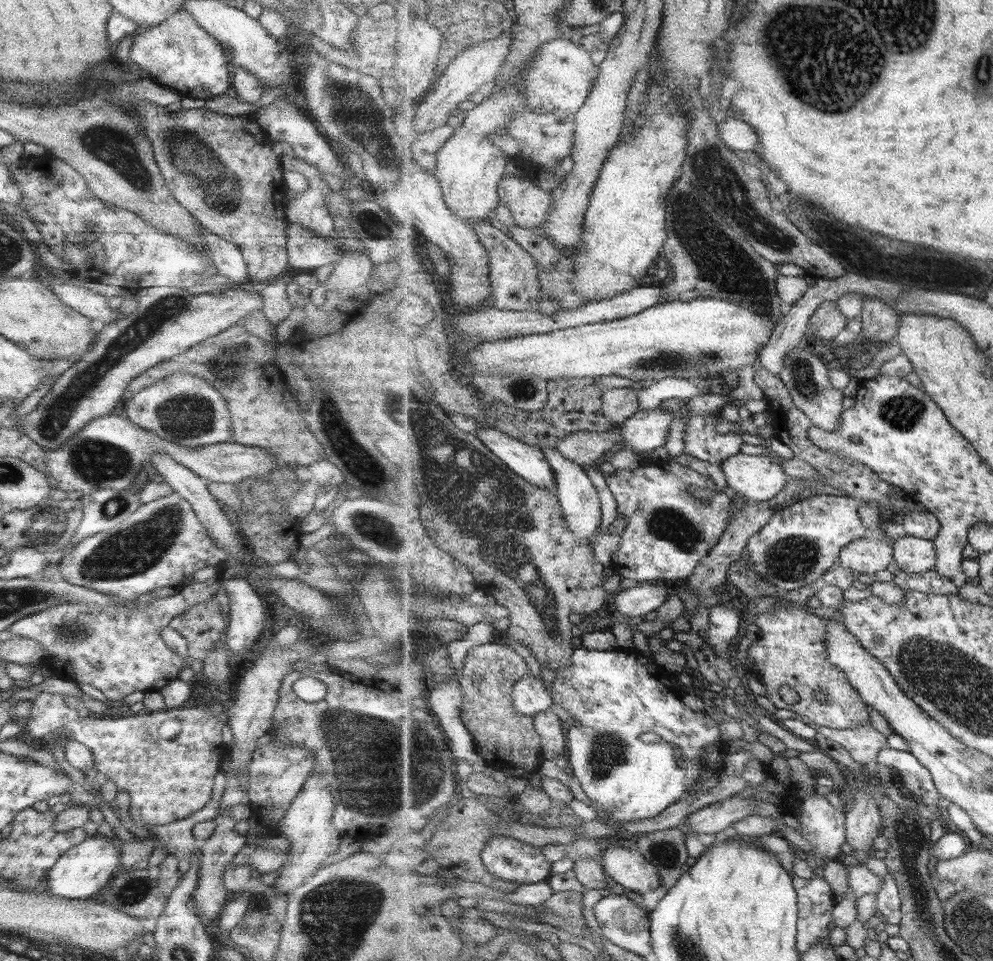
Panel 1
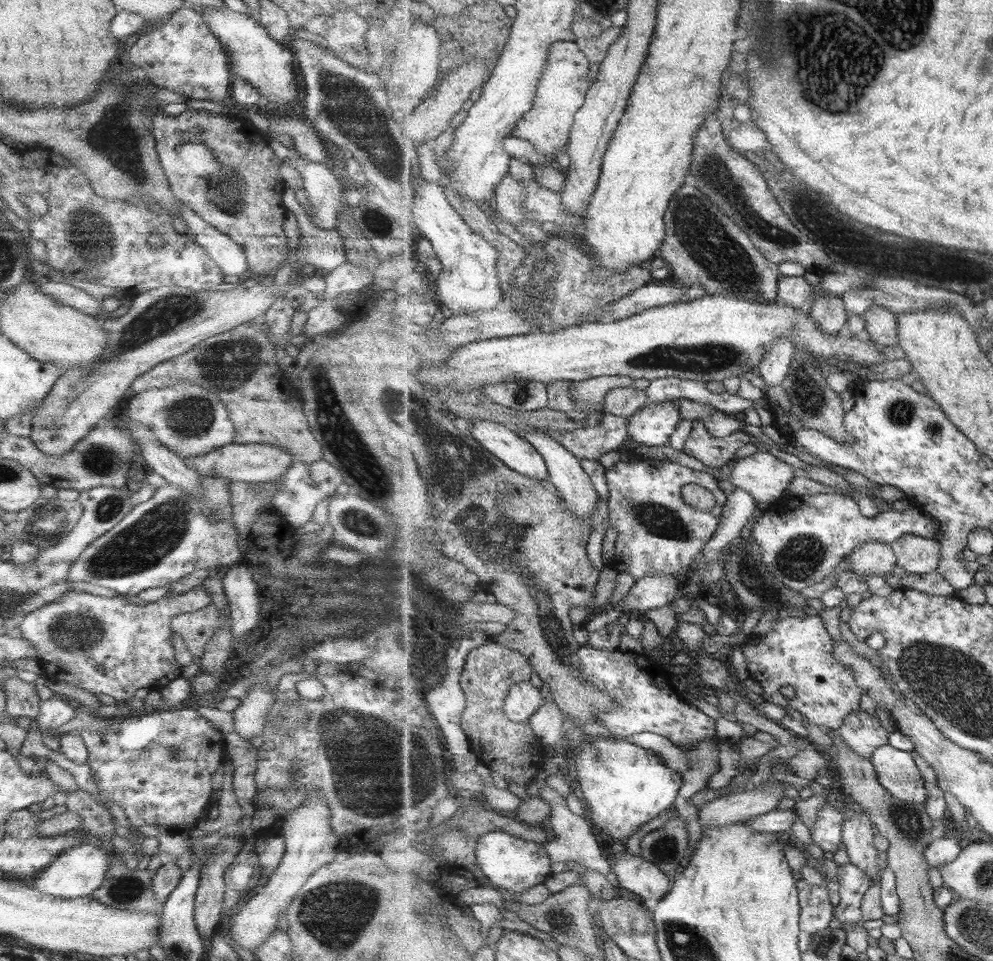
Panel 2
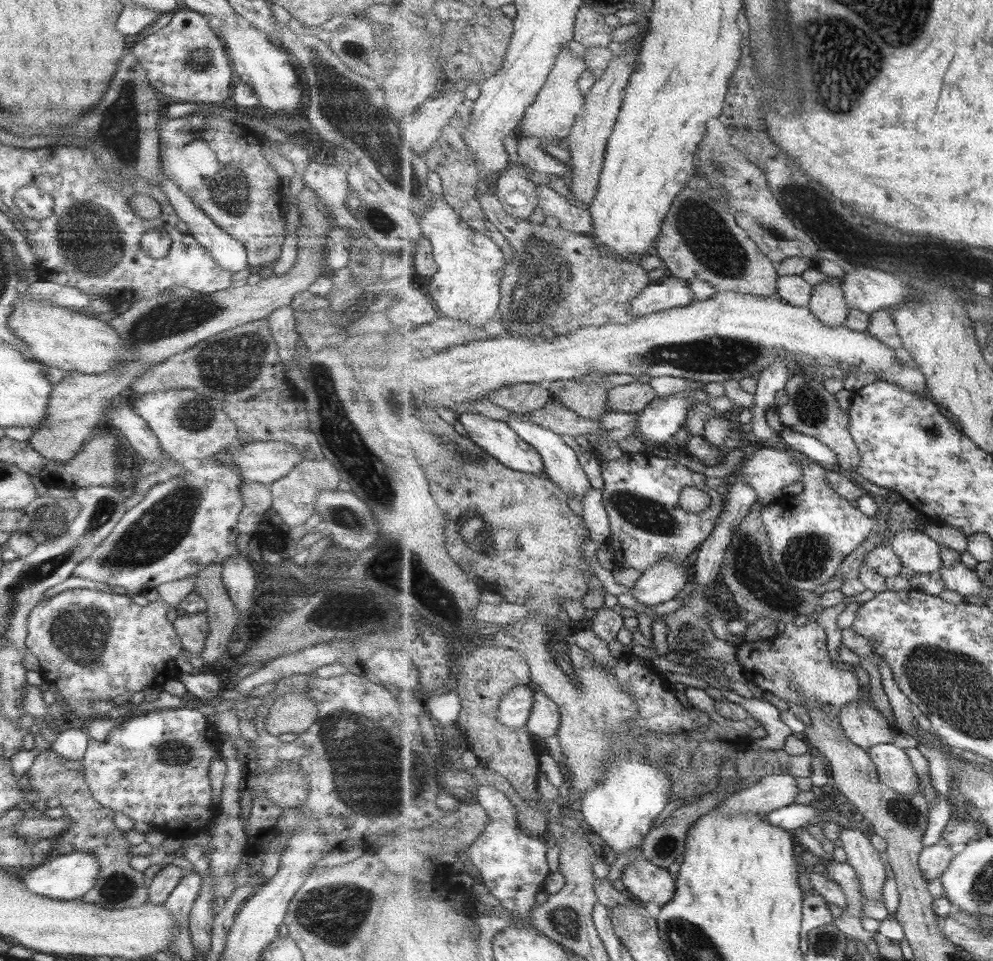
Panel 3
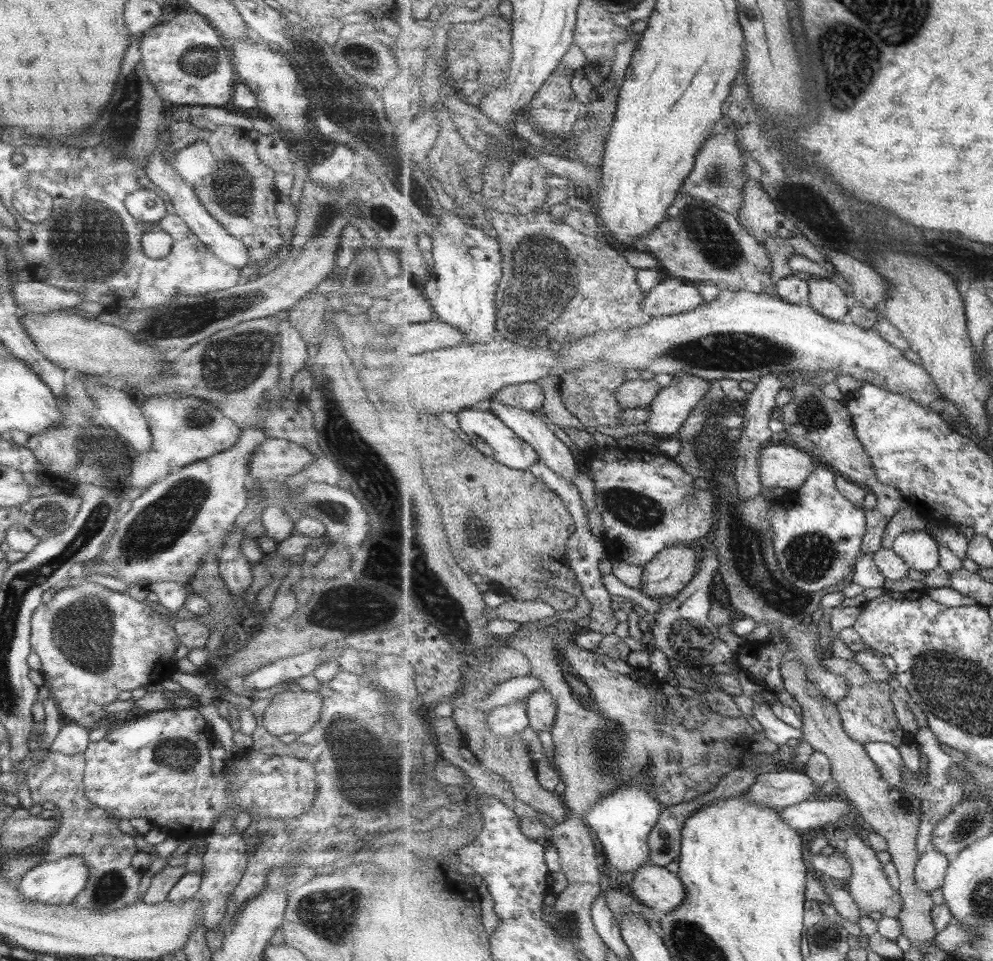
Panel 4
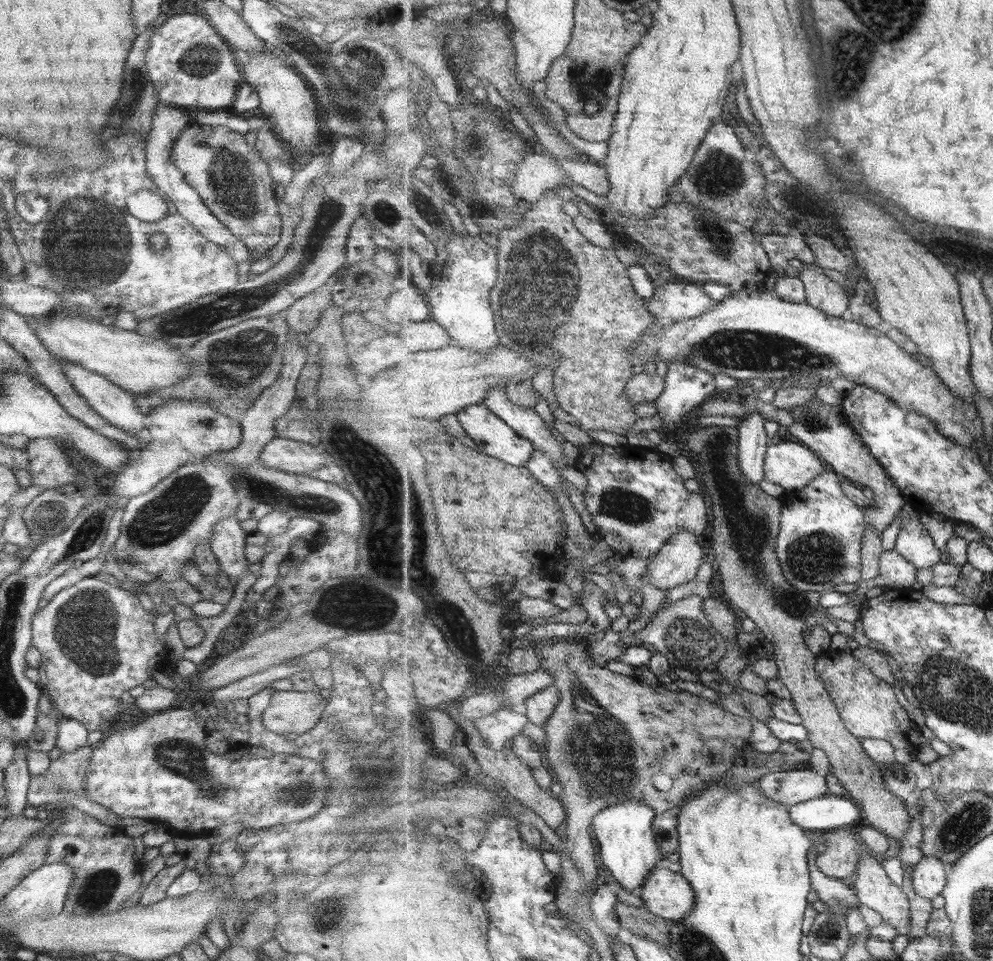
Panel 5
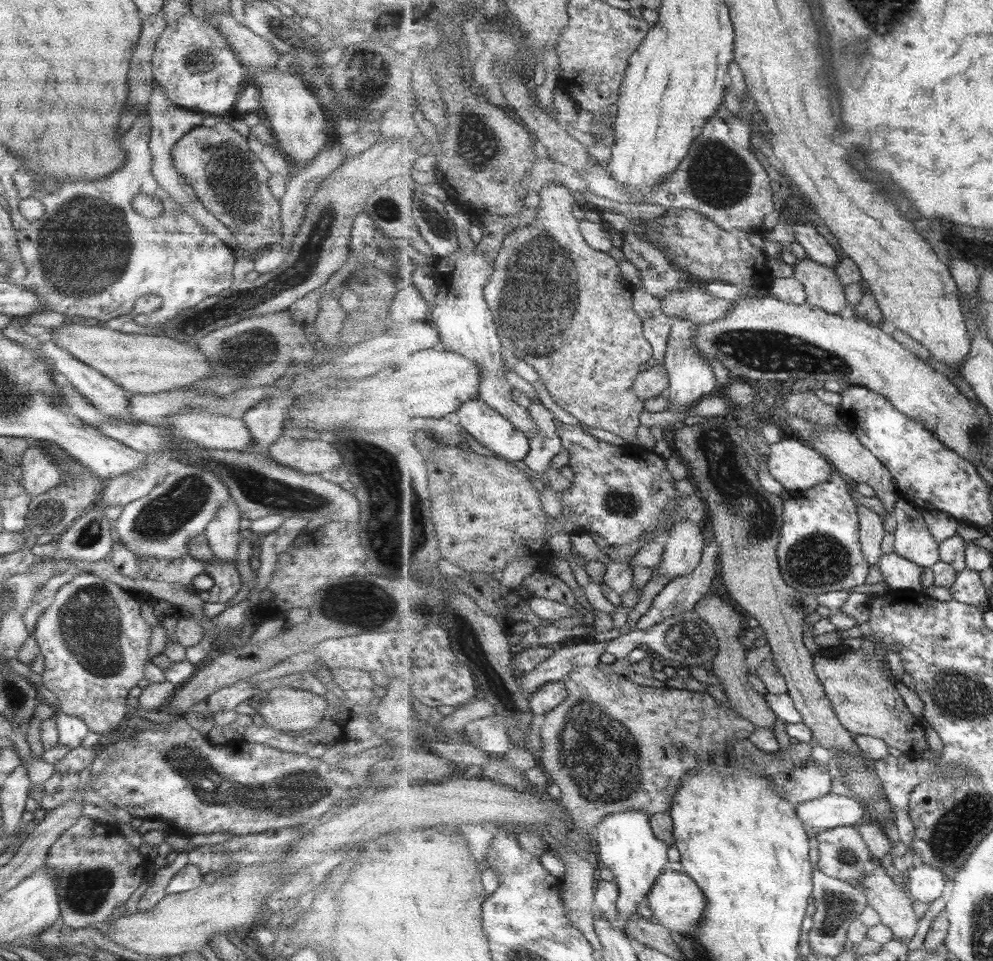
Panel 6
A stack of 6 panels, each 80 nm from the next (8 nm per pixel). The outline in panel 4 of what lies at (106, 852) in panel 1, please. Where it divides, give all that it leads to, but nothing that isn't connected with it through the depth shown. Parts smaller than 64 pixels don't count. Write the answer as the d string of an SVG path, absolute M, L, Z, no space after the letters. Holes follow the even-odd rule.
M77 856L40 861L18 880L16 890L27 902L65 906L84 888L87 869Z

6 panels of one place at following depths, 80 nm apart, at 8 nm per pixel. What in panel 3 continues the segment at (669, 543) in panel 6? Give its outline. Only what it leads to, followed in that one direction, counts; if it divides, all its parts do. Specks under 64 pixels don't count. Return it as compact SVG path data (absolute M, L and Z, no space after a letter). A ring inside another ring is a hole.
M661 560L649 568L633 586L632 596L639 603L650 606L673 600L679 592L687 588L689 564L679 564L677 560Z

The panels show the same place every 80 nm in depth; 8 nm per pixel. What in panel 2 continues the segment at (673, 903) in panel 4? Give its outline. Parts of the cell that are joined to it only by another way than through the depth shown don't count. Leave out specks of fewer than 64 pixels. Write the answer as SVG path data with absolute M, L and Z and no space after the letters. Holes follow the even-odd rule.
M619 852L608 856L614 861L612 870L620 886L635 893L642 900L658 902L670 893L673 880L654 862L640 854Z

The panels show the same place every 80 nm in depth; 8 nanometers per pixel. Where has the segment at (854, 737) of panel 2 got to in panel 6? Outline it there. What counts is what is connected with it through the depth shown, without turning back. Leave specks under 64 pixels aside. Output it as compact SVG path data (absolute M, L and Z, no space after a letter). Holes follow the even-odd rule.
M878 640L874 646L874 655L867 655L867 651L862 649L851 649L847 645L840 644L832 649L817 650L814 653L814 664L816 674L819 676L823 687L826 688L827 696L833 702L835 712L838 714L842 725L847 727L854 735L869 735L880 738L888 743L889 746L895 747L901 753L908 755L910 758L920 758L929 748L925 728L921 725L923 719L917 718L907 704L903 702L903 697L897 692L896 682L885 670L887 660L887 650L889 647L896 650L890 643Z

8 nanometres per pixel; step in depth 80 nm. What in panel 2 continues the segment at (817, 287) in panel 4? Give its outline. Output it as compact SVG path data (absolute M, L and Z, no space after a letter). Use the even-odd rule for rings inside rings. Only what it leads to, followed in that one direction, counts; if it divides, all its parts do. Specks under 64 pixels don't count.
M821 291L815 298L810 315L819 330L827 334L839 334L848 324L851 313L847 310L842 297Z

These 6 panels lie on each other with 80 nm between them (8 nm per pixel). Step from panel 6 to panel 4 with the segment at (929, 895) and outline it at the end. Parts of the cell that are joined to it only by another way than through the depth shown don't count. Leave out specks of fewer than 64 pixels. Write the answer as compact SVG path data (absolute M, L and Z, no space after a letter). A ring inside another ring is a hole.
M933 849L920 855L916 866L916 883L921 890L931 893L942 888L952 859Z

